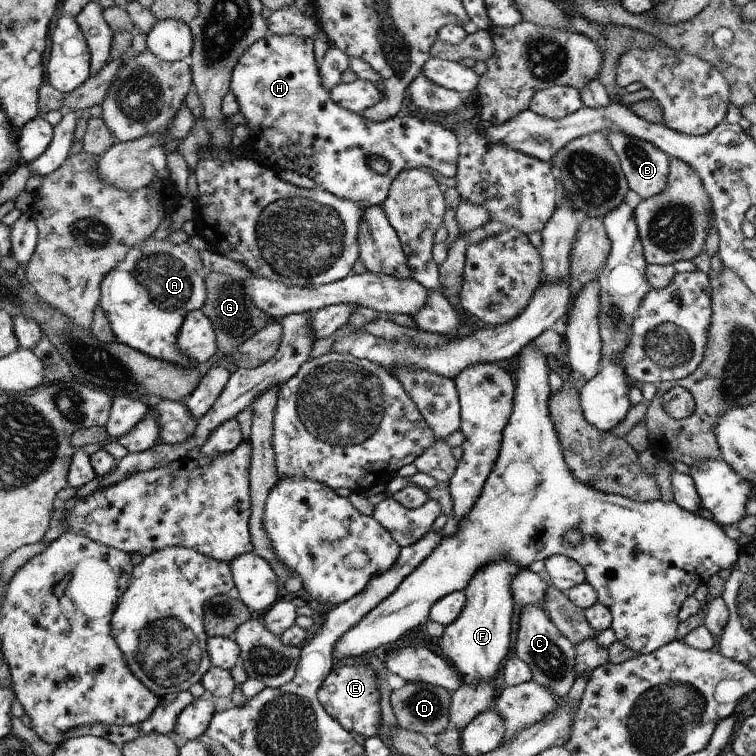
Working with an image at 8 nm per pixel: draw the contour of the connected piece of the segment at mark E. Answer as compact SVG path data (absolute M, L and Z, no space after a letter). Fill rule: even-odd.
M365 657L362 666L352 666L350 663L335 664L333 670L322 682L317 697L326 712L340 723L348 732L360 734L364 738L381 736L380 731L380 690L378 676L374 668L368 664Z

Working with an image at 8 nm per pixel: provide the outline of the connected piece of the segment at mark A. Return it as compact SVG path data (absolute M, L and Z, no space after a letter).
M146 238L141 245L130 249L120 266L104 276L104 280L100 282L99 306L108 316L116 341L131 346L142 354L150 355L150 358L170 362L182 368L196 368L196 362L190 362L186 354L182 354L182 350L178 348L178 333L181 332L185 317L193 310L201 309L208 300L207 276L208 272L204 272L199 251L187 242L176 245L165 239Z

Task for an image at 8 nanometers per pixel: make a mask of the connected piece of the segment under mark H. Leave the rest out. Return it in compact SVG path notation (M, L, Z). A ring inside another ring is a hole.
M268 34L255 42L242 54L231 74L230 91L240 104L240 112L250 128L250 140L246 143L253 160L272 168L275 172L292 170L309 176L322 190L328 190L342 200L353 200L361 204L382 204L388 196L390 185L402 170L436 170L446 178L456 176L459 157L458 138L445 124L418 118L416 115L397 116L384 122L366 122L362 113L350 112L338 106L320 76L314 57L313 38L302 35ZM382 156L389 165L386 174L378 174L370 168L370 158Z

